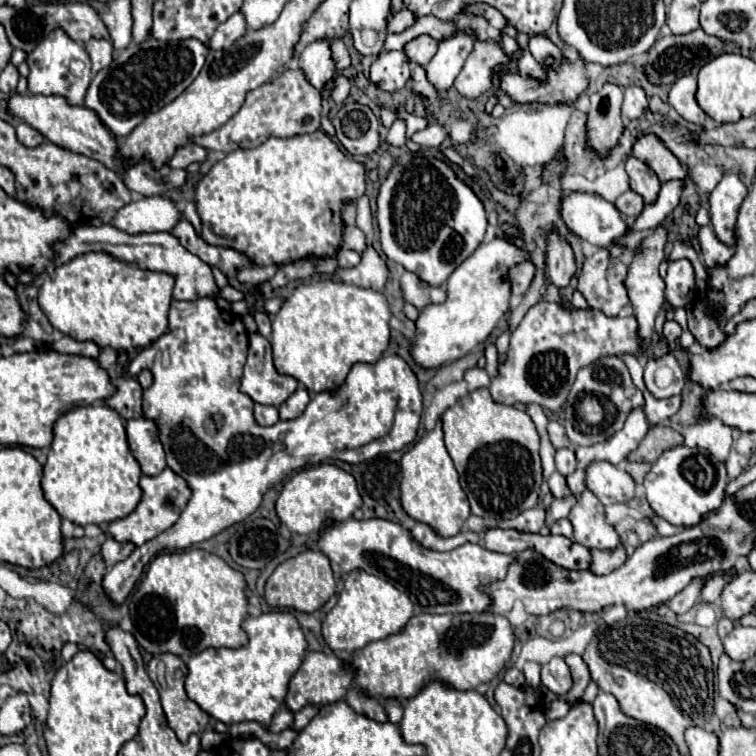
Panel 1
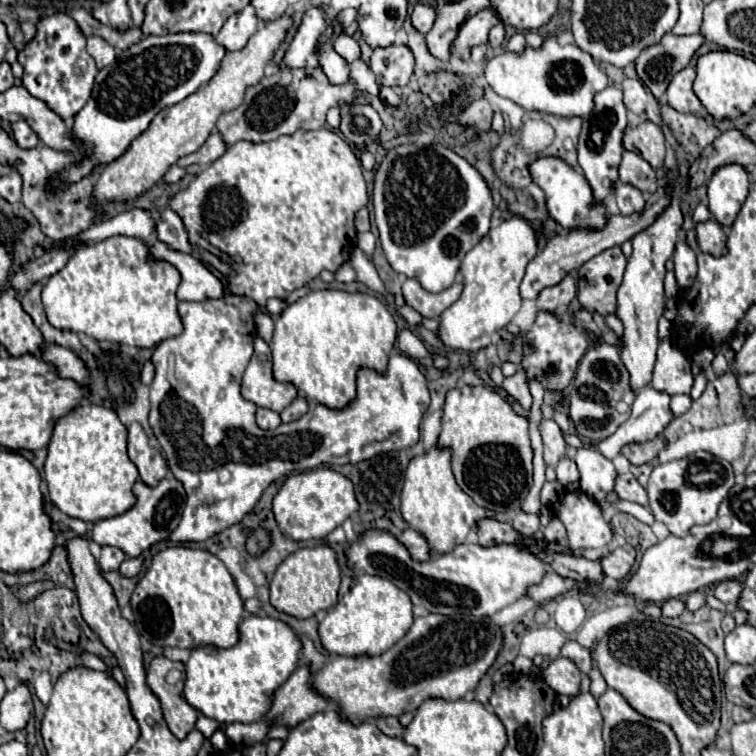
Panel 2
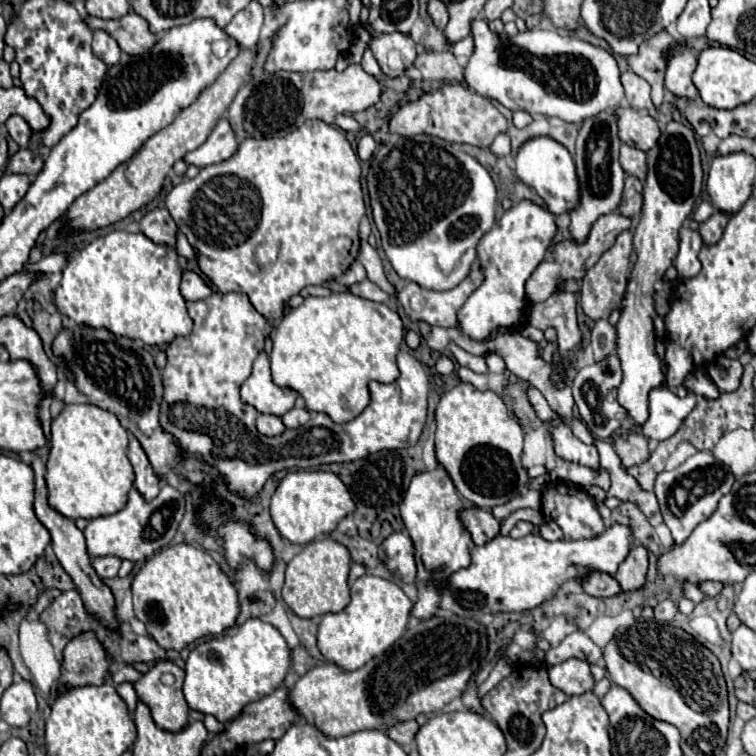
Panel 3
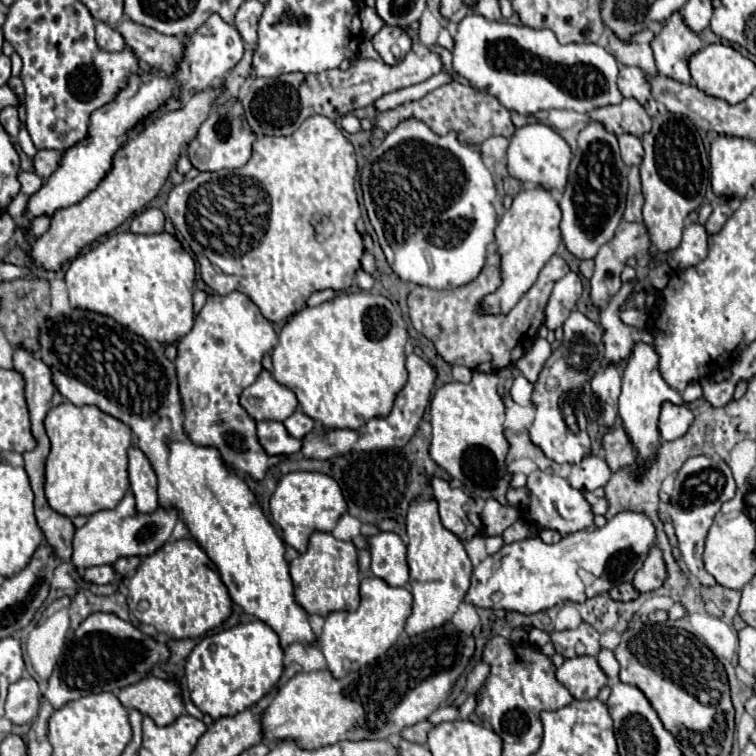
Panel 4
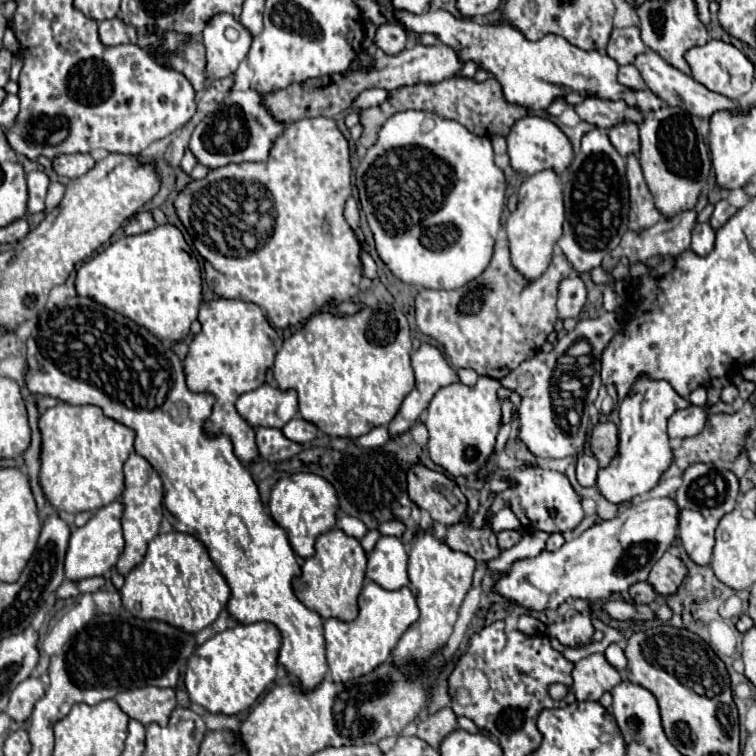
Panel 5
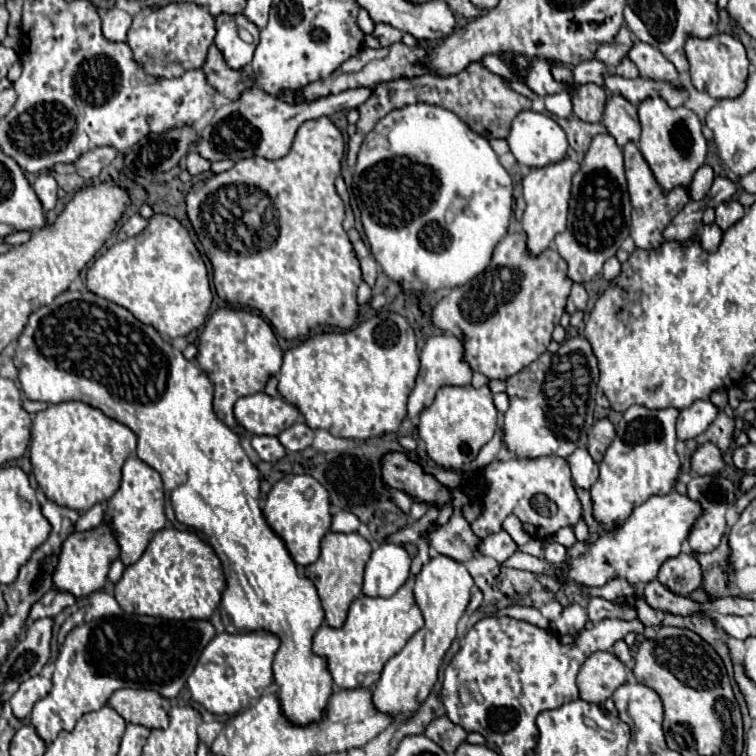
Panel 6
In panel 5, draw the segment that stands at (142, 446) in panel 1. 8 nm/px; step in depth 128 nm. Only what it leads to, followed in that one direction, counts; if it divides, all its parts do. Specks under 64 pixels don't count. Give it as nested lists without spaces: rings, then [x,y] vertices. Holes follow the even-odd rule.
[[[136,452],[130,454],[130,458],[124,464],[124,476],[126,476],[126,486],[122,492],[122,504],[124,504],[124,514],[122,514],[122,528],[124,528],[124,552],[116,564],[118,572],[126,576],[140,560],[144,558],[148,542],[158,534],[160,522],[162,522],[162,498],[164,498],[164,488],[158,472]]]

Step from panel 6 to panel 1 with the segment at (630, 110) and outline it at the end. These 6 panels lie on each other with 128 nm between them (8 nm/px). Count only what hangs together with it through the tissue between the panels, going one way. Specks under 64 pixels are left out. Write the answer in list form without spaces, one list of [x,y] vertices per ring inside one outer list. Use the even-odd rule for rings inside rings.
[[[634,156],[626,158],[626,172],[630,176],[630,188],[634,192],[638,192],[646,204],[656,200],[658,190],[660,190],[660,180],[658,180],[656,172],[652,172],[642,160],[638,160]]]

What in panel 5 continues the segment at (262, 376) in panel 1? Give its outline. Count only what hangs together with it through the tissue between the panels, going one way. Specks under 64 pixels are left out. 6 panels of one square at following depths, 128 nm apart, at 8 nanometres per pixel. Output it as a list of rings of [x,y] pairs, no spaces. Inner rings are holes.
[[[270,384],[246,392],[236,402],[238,414],[254,428],[284,428],[298,414],[296,392],[282,392]]]

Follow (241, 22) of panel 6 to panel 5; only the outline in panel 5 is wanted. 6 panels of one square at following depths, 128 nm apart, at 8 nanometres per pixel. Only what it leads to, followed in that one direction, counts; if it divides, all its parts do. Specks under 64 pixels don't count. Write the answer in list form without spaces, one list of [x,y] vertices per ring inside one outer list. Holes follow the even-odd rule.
[[[216,14],[202,32],[202,42],[206,46],[208,56],[208,78],[226,78],[232,76],[240,62],[246,58],[252,36],[250,32],[232,16],[232,14]],[[224,28],[238,28],[240,36],[236,42],[230,42],[224,36]]]

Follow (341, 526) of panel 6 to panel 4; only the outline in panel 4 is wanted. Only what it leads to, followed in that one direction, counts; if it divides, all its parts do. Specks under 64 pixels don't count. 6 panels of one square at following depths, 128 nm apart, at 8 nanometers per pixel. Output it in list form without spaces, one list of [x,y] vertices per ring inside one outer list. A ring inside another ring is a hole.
[[[380,532],[376,536],[368,536],[366,540],[372,554],[370,572],[376,578],[382,578],[388,586],[406,586],[406,546],[402,544],[400,536],[394,532]]]

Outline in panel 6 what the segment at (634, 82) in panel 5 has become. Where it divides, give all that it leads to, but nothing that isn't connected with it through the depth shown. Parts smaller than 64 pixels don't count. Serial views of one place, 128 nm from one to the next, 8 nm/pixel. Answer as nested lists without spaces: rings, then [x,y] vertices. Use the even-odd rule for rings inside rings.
[[[624,58],[624,60],[616,66],[616,74],[622,76],[622,78],[636,78],[636,76],[638,76],[638,68],[636,68],[628,58]]]

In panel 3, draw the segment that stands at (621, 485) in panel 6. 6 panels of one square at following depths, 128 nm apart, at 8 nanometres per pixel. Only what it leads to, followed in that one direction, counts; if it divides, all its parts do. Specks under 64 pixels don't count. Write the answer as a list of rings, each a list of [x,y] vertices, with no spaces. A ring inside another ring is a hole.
[[[668,122],[658,144],[646,152],[648,176],[644,180],[644,206],[642,216],[634,232],[634,250],[638,262],[632,268],[632,282],[628,282],[626,296],[622,298],[622,318],[616,324],[618,330],[618,358],[622,362],[624,380],[618,388],[618,402],[634,420],[634,424],[646,424],[648,420],[648,394],[654,388],[664,386],[664,372],[660,358],[654,350],[654,284],[662,280],[664,272],[672,266],[672,260],[680,248],[680,226],[692,214],[694,202],[702,192],[702,158],[694,130],[680,122]]]

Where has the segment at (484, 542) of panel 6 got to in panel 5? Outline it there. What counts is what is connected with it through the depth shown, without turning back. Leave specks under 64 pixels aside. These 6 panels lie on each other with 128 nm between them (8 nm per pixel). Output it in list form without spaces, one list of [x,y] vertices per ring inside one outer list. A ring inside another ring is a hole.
[[[504,530],[498,534],[498,546],[500,550],[508,550],[520,542],[520,534],[514,530]]]

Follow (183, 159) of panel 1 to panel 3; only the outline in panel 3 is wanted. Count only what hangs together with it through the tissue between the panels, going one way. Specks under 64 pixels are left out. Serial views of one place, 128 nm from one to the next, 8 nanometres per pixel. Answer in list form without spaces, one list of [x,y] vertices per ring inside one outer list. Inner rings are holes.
[[[222,118],[222,120],[218,120],[214,130],[210,132],[208,140],[200,148],[196,148],[184,156],[184,162],[194,164],[198,168],[206,168],[206,166],[218,164],[222,160],[228,160],[236,152],[238,152],[236,132],[232,130],[230,120]]]

